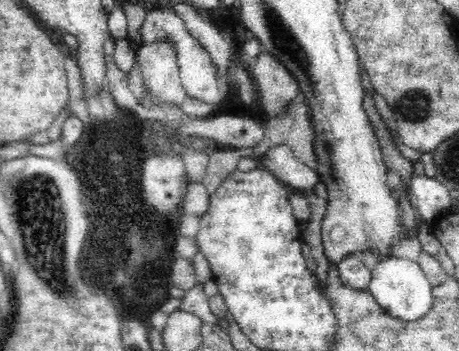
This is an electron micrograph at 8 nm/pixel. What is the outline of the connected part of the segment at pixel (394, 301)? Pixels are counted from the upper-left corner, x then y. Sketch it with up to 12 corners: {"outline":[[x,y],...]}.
{"outline":[[390,254],[368,290],[404,322],[432,308],[420,264]]}

